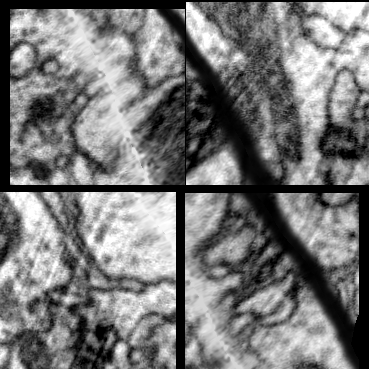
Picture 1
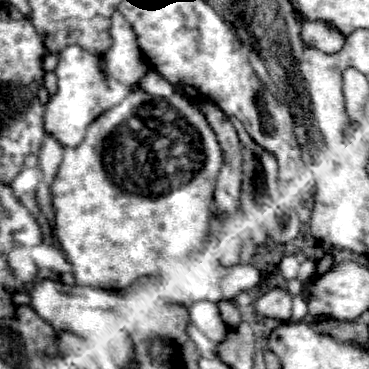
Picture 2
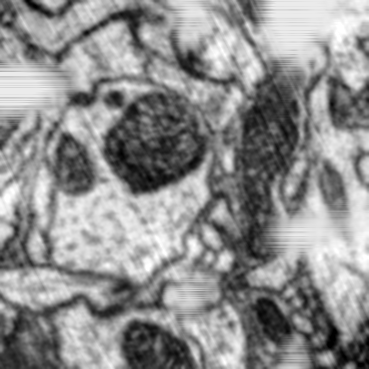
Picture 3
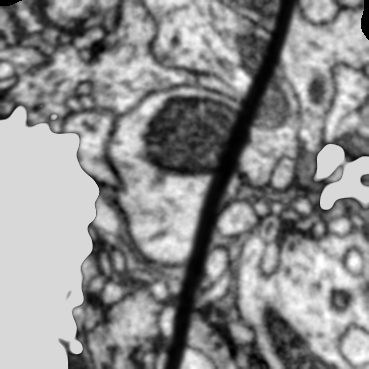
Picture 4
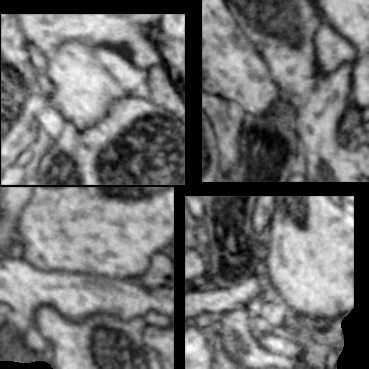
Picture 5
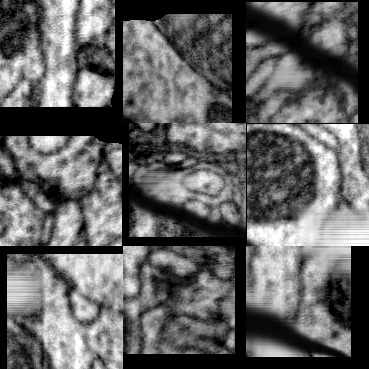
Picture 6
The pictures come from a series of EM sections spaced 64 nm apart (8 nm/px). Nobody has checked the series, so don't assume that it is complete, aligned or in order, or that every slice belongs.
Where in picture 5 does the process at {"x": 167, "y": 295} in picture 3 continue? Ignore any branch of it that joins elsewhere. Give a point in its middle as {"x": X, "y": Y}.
{"x": 18, "y": 284}

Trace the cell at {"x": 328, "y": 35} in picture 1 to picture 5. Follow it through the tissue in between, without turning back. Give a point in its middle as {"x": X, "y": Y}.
{"x": 333, "y": 52}

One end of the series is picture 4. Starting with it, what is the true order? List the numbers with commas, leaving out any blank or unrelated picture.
4, 6, 1, 2, 5, 3

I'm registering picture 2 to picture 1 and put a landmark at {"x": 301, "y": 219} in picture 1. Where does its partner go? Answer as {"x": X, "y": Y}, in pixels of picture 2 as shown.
{"x": 346, "y": 199}

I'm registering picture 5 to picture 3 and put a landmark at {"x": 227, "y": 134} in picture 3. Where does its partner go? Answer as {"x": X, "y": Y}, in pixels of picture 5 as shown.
{"x": 228, "y": 144}

